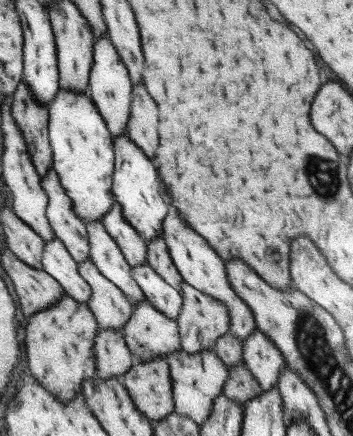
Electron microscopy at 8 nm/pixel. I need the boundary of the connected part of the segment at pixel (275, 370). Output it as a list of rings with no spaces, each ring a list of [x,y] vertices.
[[[258,328],[243,342],[243,364],[263,391],[277,386],[281,370],[285,368],[282,353]]]

